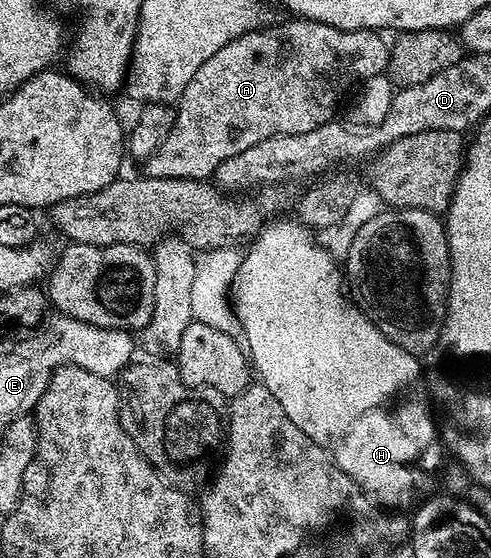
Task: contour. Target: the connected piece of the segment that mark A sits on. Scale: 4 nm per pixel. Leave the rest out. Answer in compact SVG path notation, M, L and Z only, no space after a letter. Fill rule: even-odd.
M307 19L292 20L296 21L243 33L238 39L226 43L226 47L214 51L214 55L198 67L194 79L184 88L168 138L161 141L143 162L143 172L147 176L211 178L222 162L246 151L246 147L254 147L254 143L262 143L262 139L277 137L279 133L305 133L333 120L335 113L332 112L347 85L354 84L356 80L379 77L385 72L390 45L380 38L383 36L379 32L339 29Z

